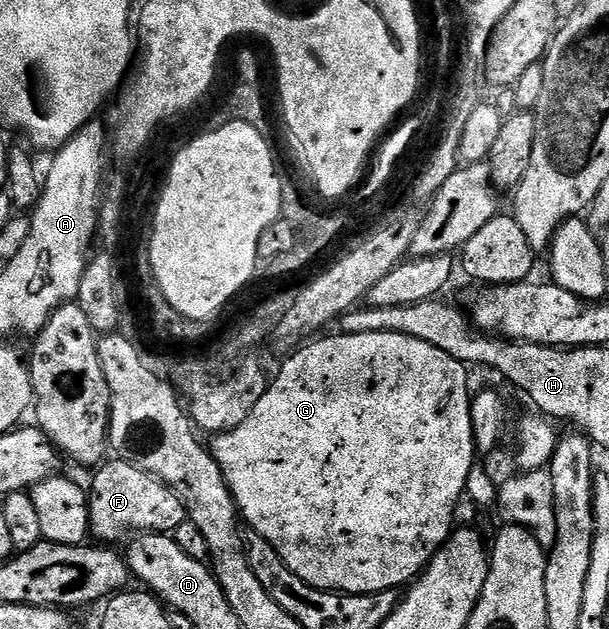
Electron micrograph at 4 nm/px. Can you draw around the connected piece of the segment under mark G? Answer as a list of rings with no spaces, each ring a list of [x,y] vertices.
[[[398,332],[340,335],[329,336],[326,340],[314,339],[292,353],[277,377],[274,380],[272,377],[263,398],[246,418],[244,425],[231,432],[214,435],[211,451],[244,523],[249,523],[257,531],[254,533],[276,550],[296,576],[303,578],[303,582],[307,582],[312,588],[319,588],[323,592],[370,596],[375,592],[404,589],[420,577],[433,561],[433,557],[444,548],[445,541],[454,531],[453,515],[457,512],[457,503],[466,495],[469,475],[475,469],[473,454],[478,449],[473,437],[472,399],[469,376],[465,373],[468,372],[466,365],[452,360],[445,352],[419,338],[404,336]]]

